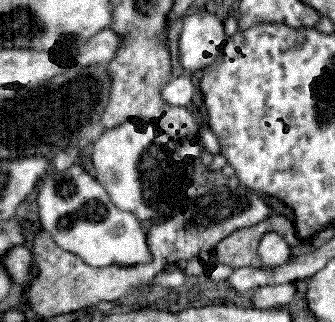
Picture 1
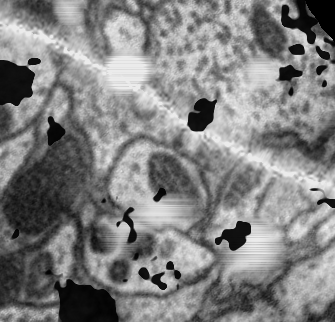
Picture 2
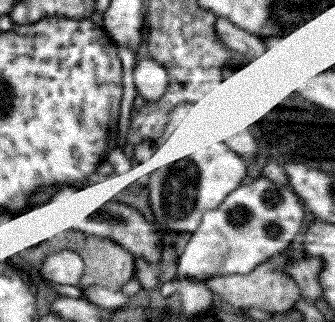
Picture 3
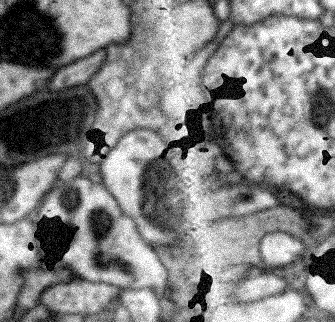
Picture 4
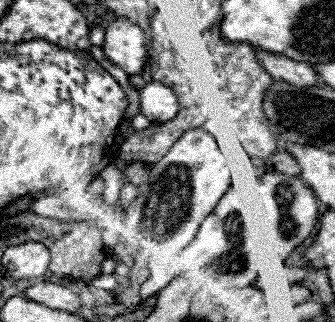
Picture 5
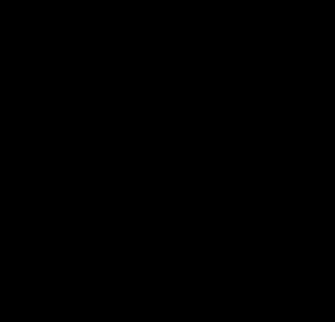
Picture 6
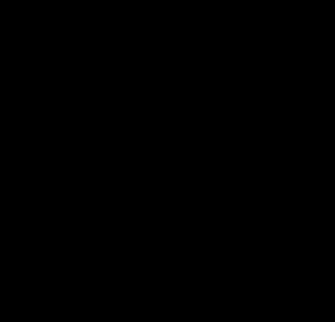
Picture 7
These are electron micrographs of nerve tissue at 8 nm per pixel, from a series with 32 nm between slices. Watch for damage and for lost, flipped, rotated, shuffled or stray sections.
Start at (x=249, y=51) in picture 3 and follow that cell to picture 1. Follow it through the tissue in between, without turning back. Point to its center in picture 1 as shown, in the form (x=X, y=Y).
(x=98, y=51)

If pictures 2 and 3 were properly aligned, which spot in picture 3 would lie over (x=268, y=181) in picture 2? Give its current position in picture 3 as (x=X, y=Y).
(x=105, y=236)

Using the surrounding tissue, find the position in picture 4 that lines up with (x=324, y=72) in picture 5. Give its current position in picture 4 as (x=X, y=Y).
(x=35, y=80)

